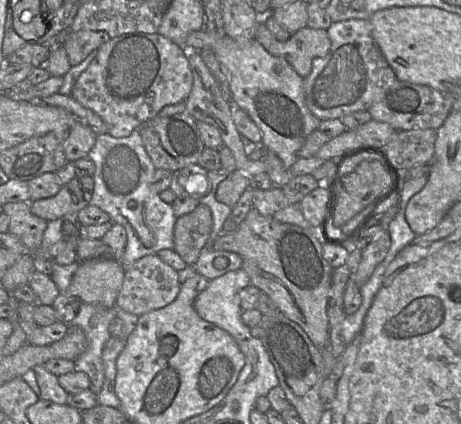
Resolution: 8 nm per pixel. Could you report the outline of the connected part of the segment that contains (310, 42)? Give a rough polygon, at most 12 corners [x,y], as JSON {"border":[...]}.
{"border":[[262,18],[253,38],[303,79],[326,56],[329,35],[306,26],[280,42]]}

